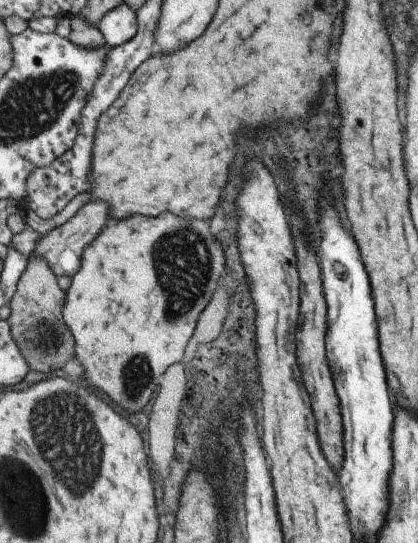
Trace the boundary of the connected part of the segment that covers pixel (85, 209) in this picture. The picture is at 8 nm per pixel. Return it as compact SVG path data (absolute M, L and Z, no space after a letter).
M89 201L81 206L81 208L63 224L54 227L46 234L42 234L41 238L37 238L35 248L33 248L33 252L31 252L30 256L43 258L56 278L60 276L71 277L79 268L81 254L85 246L99 234L99 231L106 225L105 222L107 222L107 208L105 208L105 202Z

